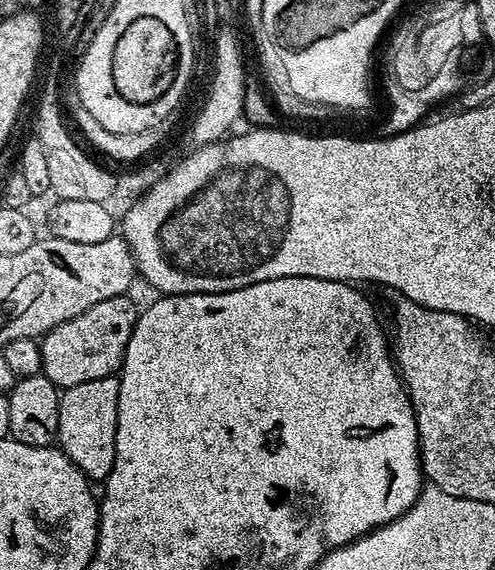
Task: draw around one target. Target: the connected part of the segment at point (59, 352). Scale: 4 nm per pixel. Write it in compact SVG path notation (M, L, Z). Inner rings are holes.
M123 295L95 302L95 306L83 310L83 314L46 332L40 341L43 375L52 384L56 384L58 389L64 390L79 386L79 382L91 382L95 378L107 378L120 373L121 363L125 361L127 342L137 325L139 315L139 308L129 299L128 295Z

